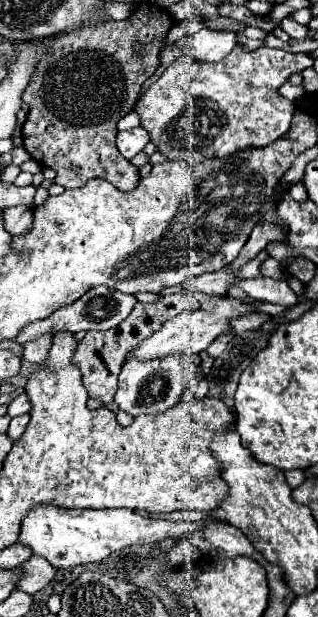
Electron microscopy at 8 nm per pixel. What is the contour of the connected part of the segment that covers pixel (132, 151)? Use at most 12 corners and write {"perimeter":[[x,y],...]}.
{"perimeter":[[143,127],[117,133],[117,149],[125,159],[149,143]]}

